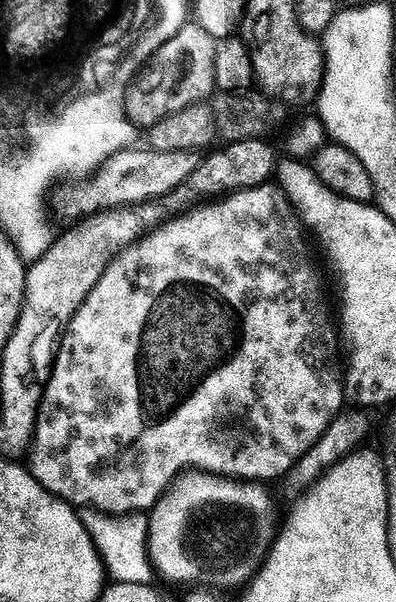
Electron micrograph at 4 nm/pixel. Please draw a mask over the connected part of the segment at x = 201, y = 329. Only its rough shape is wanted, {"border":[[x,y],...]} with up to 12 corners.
{"border":[[275,188],[165,221],[59,338],[30,472],[105,515],[269,483],[346,405]]}

